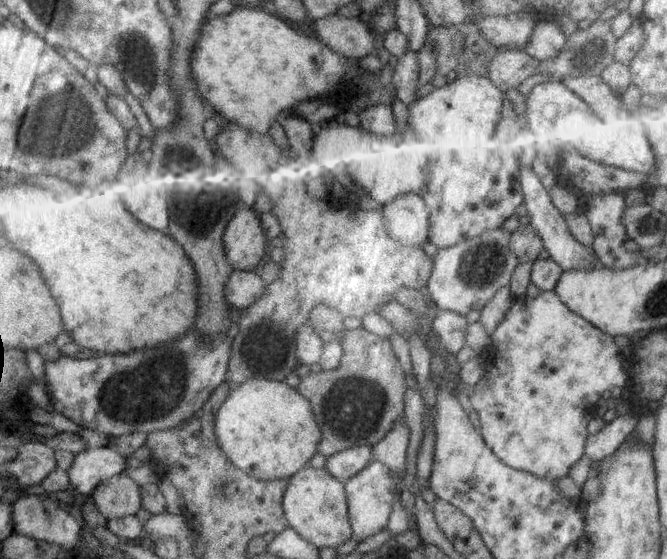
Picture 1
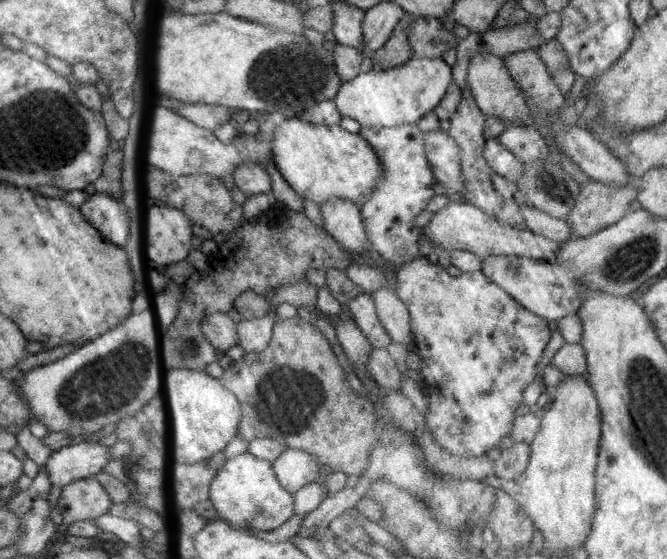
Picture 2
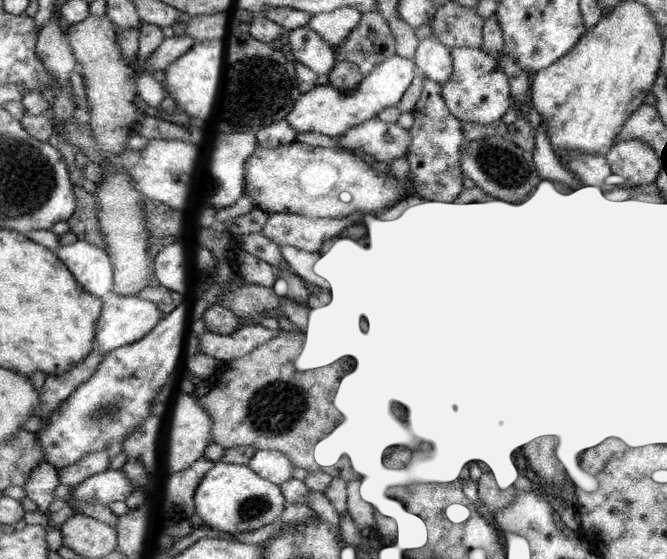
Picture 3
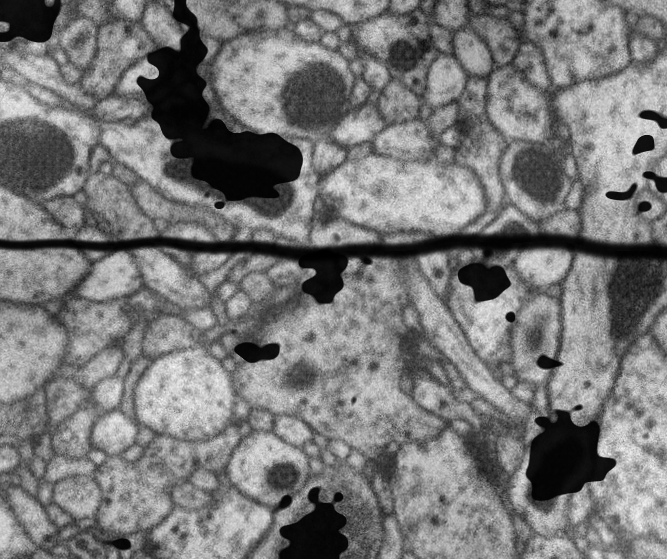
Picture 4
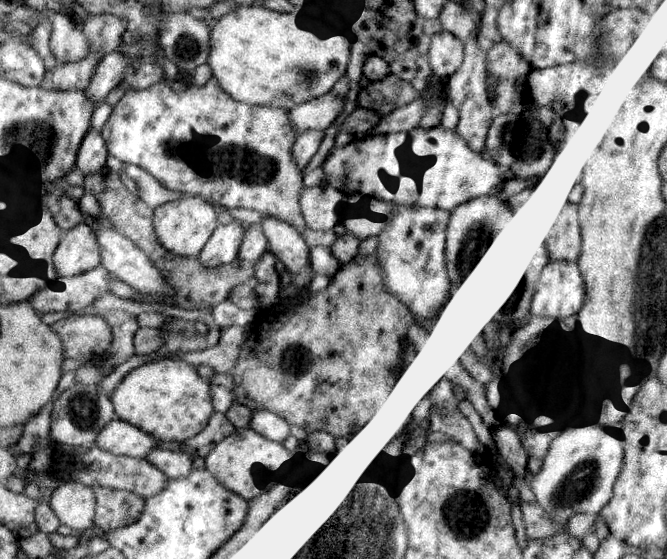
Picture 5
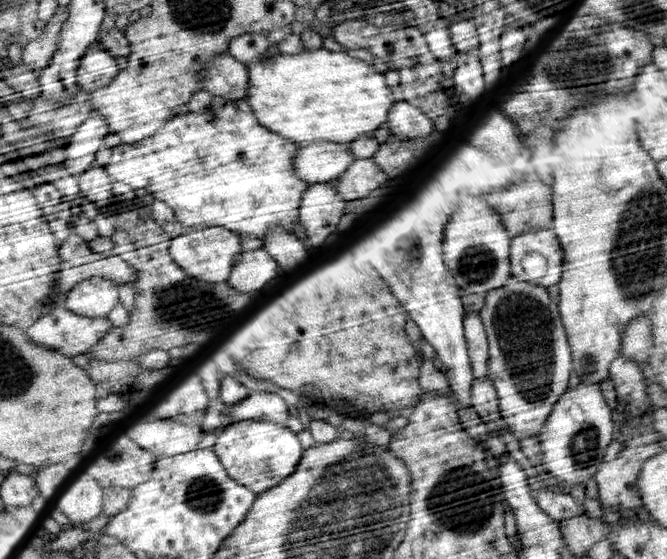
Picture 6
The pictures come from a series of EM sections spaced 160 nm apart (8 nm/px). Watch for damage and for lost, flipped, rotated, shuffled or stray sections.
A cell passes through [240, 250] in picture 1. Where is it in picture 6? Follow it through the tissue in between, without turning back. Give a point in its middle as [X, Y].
[206, 255]

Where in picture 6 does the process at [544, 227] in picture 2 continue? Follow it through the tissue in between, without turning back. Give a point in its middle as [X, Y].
[476, 254]

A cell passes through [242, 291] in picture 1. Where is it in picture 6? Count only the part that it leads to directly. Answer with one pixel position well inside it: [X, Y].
[66, 332]

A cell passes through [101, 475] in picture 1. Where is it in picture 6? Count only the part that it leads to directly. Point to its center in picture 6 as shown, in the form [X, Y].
[160, 437]

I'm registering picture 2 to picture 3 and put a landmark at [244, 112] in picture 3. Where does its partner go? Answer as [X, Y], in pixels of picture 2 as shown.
[291, 98]

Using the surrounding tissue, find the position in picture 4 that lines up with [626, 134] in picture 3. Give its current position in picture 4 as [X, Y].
[666, 161]

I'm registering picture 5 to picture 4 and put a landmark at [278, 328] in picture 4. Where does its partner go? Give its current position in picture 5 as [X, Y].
[269, 337]

